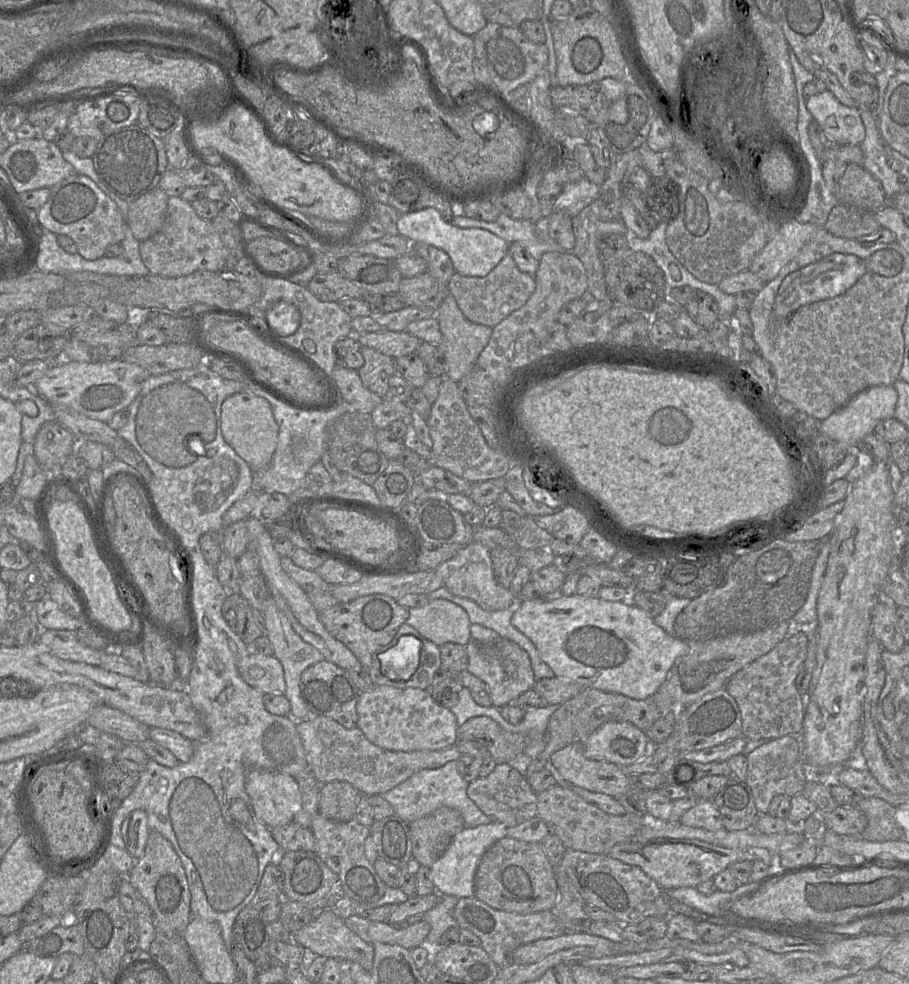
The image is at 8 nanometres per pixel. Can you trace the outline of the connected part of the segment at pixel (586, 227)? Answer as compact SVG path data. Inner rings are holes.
M599 198L584 207L572 217L575 246L571 251L582 262L587 275L587 296L601 302L611 302L608 298L604 267L598 251L598 239L606 234L627 234L628 230L621 217L615 217L606 204Z

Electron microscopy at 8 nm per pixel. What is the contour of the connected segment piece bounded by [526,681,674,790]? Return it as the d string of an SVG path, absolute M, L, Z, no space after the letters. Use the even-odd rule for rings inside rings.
M666 681L657 691L644 700L636 700L622 694L605 692L595 688L584 688L576 696L559 705L551 715L546 732L546 745L542 753L533 759L526 770L526 779L535 772L547 769L558 785L571 790L571 782L565 780L551 761L551 755L565 746L583 741L599 726L608 721L630 722L642 731L649 729L661 716L674 707L674 700L668 692Z

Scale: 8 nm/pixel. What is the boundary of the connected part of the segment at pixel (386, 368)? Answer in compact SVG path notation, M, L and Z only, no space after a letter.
M366 346L361 347L361 354L364 364L357 371L364 387L389 398L388 379L396 372L395 359Z

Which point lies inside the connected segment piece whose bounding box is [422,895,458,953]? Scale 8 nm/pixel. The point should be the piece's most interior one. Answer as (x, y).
(440, 918)

